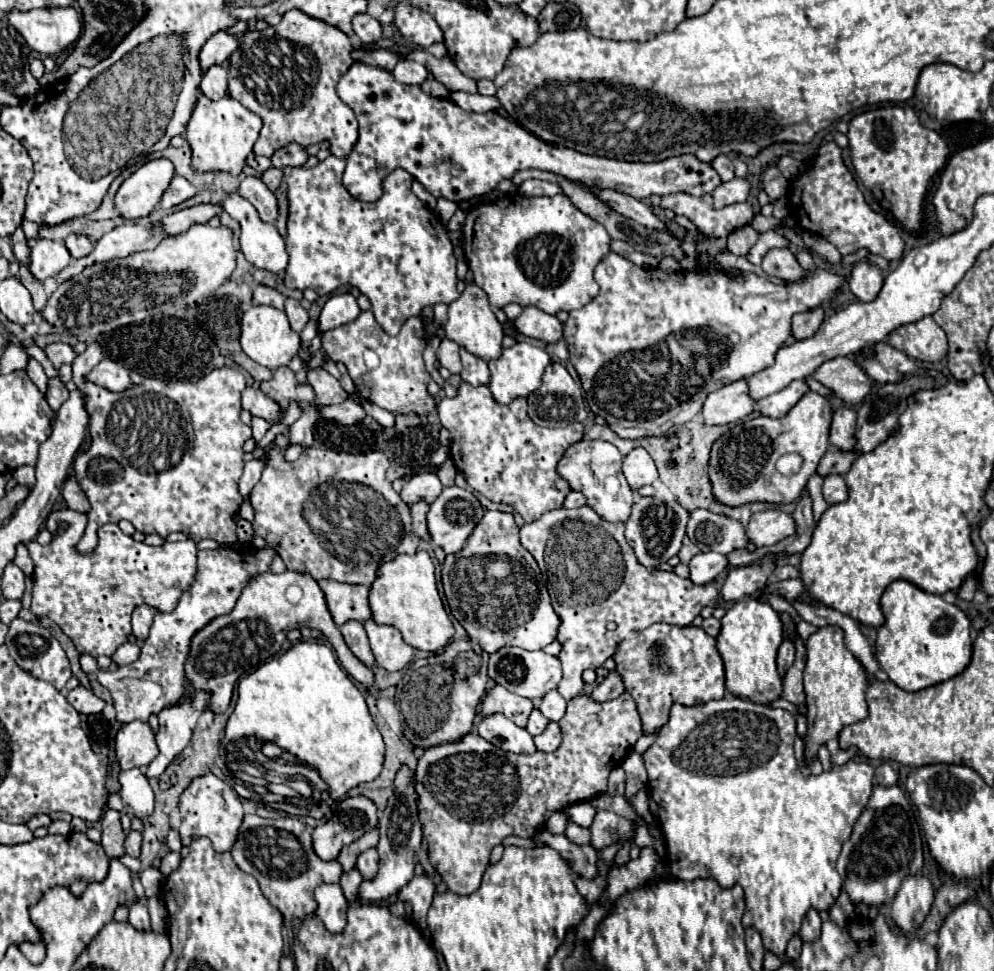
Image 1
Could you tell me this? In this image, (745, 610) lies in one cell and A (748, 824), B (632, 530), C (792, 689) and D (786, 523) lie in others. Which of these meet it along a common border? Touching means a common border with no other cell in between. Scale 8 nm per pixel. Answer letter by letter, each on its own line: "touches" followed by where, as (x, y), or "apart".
A: touches (746, 698)
B: apart
C: touches (781, 686)
D: apart

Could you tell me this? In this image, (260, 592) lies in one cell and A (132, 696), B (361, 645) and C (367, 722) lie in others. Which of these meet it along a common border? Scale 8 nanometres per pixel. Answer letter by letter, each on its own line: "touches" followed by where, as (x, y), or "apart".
A: touches (209, 623)
B: touches (352, 651)
C: touches (339, 661)

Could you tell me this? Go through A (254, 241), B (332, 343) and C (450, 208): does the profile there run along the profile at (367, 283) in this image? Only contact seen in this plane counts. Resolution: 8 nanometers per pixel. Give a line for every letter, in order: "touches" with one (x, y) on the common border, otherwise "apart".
A: touches (288, 257)
B: touches (386, 331)
C: touches (439, 219)

